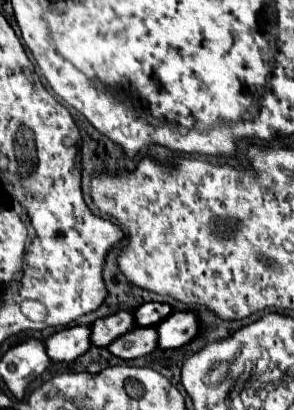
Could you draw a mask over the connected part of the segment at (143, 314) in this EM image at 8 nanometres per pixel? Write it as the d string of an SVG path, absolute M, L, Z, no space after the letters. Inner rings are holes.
M148 302L142 304L134 310L134 324L136 326L154 326L160 320L164 320L164 316L170 314L170 306L168 304L158 304L158 302Z

